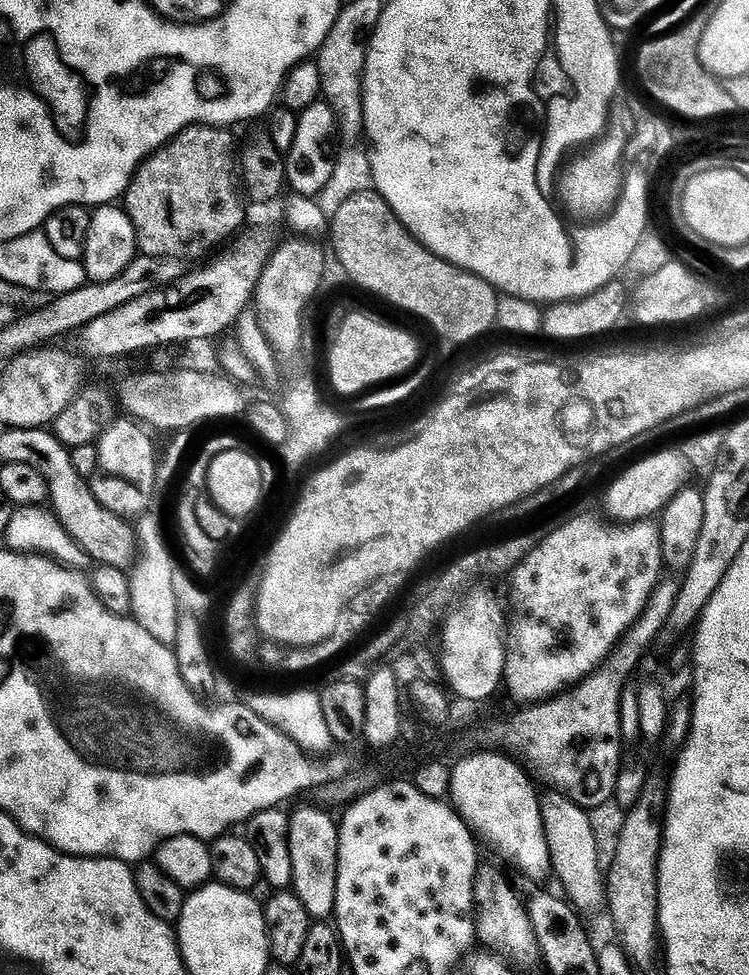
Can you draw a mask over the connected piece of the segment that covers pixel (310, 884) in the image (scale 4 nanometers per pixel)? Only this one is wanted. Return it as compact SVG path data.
M300 808L290 816L290 862L294 862L294 878L291 891L306 906L313 921L324 922L336 911L336 895L338 894L338 846L340 845L340 829L337 821L327 816L325 809Z

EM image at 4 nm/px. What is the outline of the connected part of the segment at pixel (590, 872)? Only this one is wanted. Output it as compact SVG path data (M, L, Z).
M559 790L540 796L540 813L544 823L544 837L548 843L548 860L564 887L563 895L569 904L587 918L588 939L593 947L600 949L617 943L616 927L612 916L606 911L606 872L600 869L602 853L595 844L589 813L578 807L570 797Z

